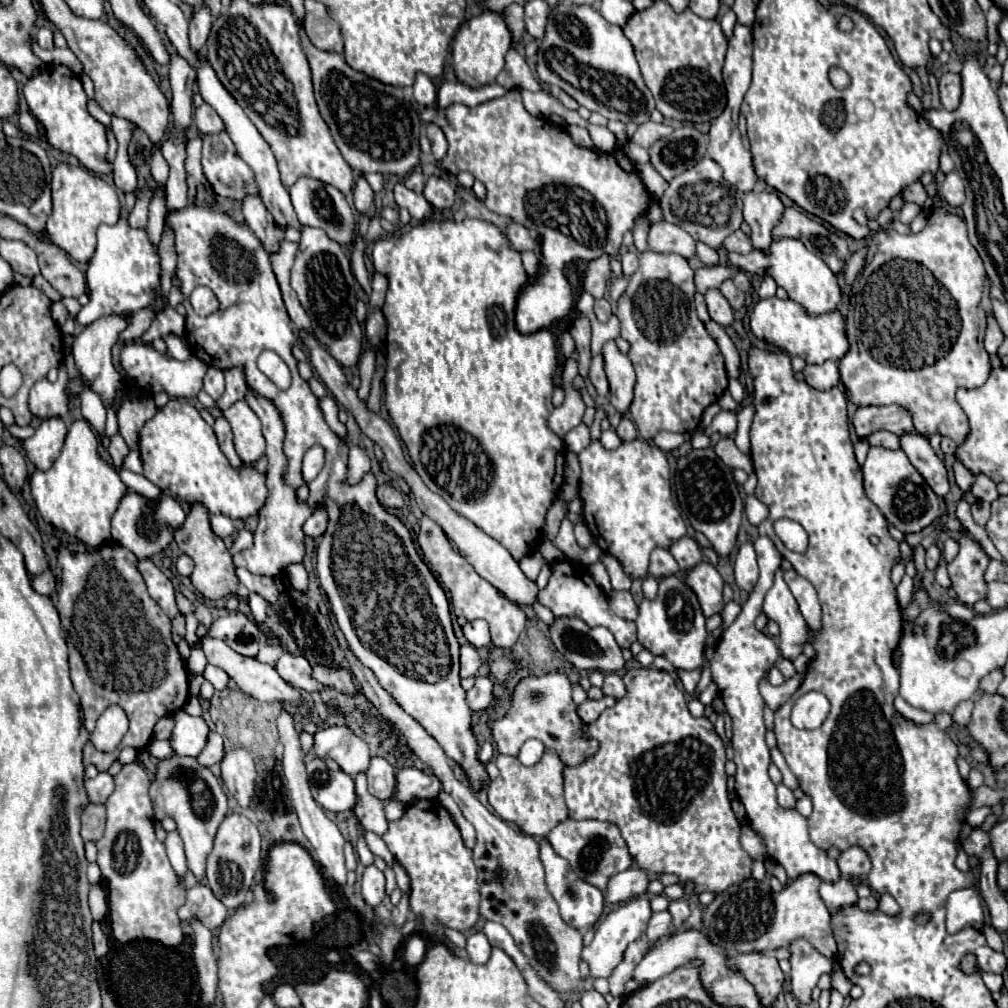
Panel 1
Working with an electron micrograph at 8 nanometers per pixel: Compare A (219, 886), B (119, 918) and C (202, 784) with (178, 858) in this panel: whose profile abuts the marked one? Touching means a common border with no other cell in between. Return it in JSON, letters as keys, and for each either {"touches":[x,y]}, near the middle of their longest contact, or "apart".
{"A":"apart","B":{"touches":[170,863]},"C":{"touches":[183,848]}}

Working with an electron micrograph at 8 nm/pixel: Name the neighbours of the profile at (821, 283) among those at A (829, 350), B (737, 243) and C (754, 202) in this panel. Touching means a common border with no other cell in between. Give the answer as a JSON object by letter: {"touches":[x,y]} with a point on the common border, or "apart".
{"A":{"touches":[807,312]},"B":{"touches":[740,252]},"C":{"touches":[762,251]}}

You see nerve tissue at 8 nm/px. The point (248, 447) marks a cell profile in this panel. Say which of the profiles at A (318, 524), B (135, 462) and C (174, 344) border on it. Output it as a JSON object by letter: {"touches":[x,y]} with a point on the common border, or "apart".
{"A":"apart","B":"apart","C":"apart"}

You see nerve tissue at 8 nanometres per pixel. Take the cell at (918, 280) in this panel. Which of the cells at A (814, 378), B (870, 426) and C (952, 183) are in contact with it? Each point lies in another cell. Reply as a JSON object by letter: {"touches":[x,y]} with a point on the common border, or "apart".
{"A":{"touches":[839,371]},"B":{"touches":[896,404]},"C":{"touches":[951,208]}}

